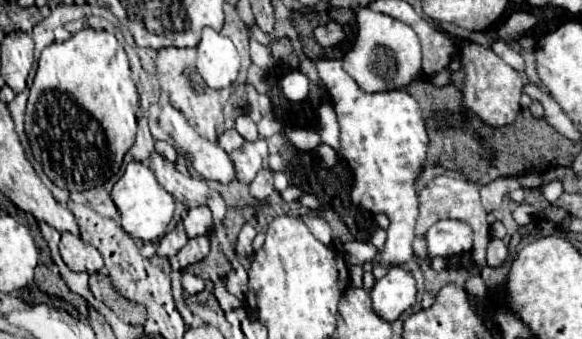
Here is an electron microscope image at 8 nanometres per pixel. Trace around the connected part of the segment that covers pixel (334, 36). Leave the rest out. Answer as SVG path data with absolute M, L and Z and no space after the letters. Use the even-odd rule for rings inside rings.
M329 21L327 25L321 25L315 29L315 39L321 47L335 47L345 39L345 31L339 23Z

